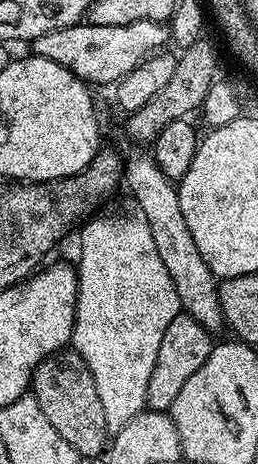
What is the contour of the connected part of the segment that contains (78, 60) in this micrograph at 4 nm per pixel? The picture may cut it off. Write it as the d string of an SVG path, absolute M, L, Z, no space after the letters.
M160 20L128 22L128 26L96 26L83 22L40 34L40 38L32 42L32 52L35 56L48 58L64 66L69 72L85 80L87 85L114 86L124 78L124 74L128 74L128 70L136 70L140 61L163 51L169 40L169 27Z

